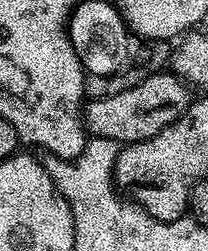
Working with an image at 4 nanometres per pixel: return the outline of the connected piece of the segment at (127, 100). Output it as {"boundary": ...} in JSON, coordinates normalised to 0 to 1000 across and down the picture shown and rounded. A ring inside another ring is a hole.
{"boundary":[[[832,283],[740,287],[692,311],[683,335],[596,359],[596,375],[433,398],[404,430],[404,474],[438,546],[495,542],[567,562],[572,578],[644,574],[663,558],[707,558],[769,518],[827,502],[904,442],[923,410],[918,355]]]}

